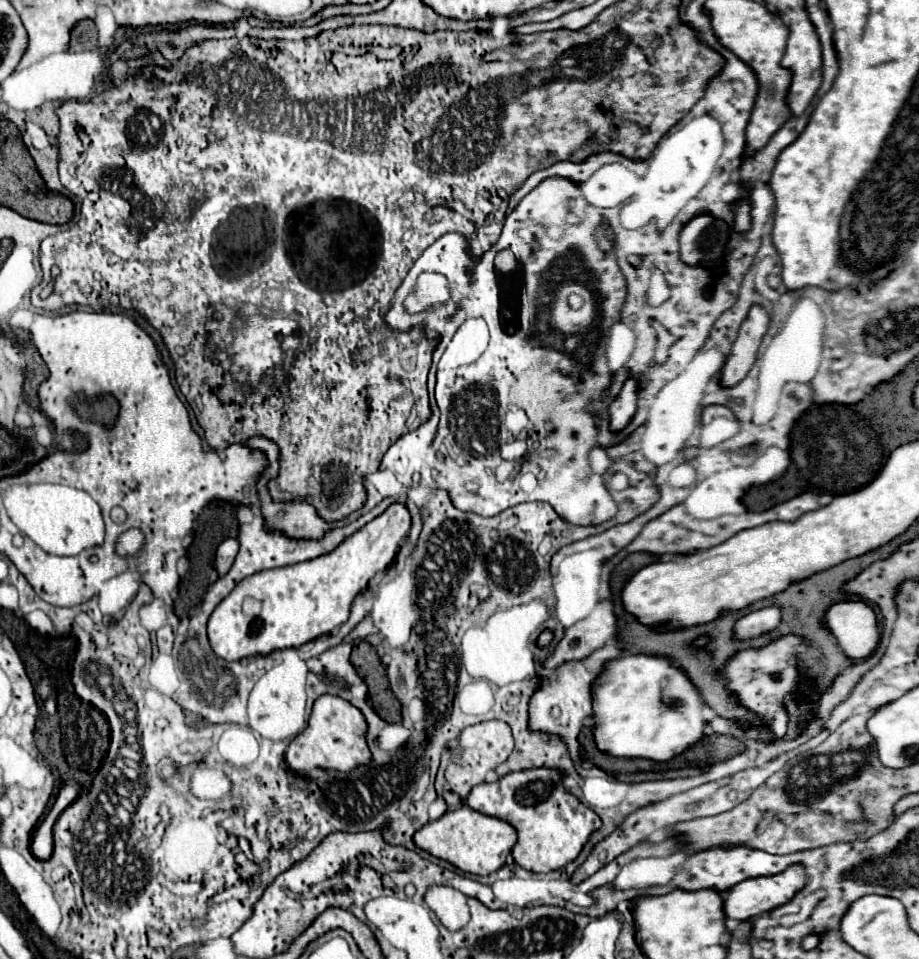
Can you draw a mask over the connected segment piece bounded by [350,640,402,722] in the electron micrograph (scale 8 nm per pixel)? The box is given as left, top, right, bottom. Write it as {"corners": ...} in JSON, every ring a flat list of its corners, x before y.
{"corners":[[358,642,352,650,352,664,356,666,358,674,368,684,368,694,372,700,374,710,386,722,400,722,402,720,402,704,392,694,388,684,386,666,378,658,376,650,368,642]]}

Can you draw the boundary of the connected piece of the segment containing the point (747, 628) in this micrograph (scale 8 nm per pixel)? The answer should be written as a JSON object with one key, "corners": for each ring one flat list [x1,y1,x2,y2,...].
{"corners":[[762,608,738,618,732,628,732,634,736,640,748,640,766,634,766,628,768,628,768,608]]}

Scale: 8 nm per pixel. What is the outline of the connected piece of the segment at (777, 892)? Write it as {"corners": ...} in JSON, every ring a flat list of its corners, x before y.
{"corners":[[790,866,784,872,774,874,774,876,758,876,758,878,742,880,734,888,730,888,728,898,724,900,724,912,728,918,734,918,734,920,758,918,760,914,770,912,770,910,790,902,794,898,794,894,804,888,804,884,806,884,806,874,804,874,802,866]]}

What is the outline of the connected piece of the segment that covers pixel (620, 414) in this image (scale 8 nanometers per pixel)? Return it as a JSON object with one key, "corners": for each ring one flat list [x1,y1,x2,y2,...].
{"corners":[[630,378,624,382,620,394,610,402,608,412,610,412,610,428,612,430,622,430,634,416,636,412,636,382]]}

